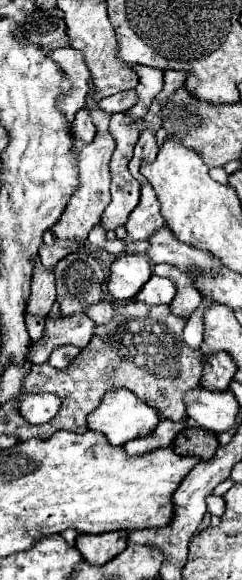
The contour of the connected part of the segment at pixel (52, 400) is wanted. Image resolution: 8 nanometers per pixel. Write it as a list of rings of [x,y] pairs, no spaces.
[[[24,394],[20,400],[20,412],[30,424],[46,424],[58,412],[61,400],[56,394]]]

